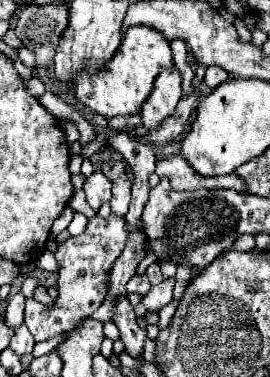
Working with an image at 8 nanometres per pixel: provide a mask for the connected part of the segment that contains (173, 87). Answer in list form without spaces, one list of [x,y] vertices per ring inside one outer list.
[[[162,70],[162,74],[156,78],[154,90],[150,98],[142,106],[142,126],[152,132],[156,130],[168,116],[174,114],[174,108],[182,96],[180,88],[180,72],[174,70]]]

